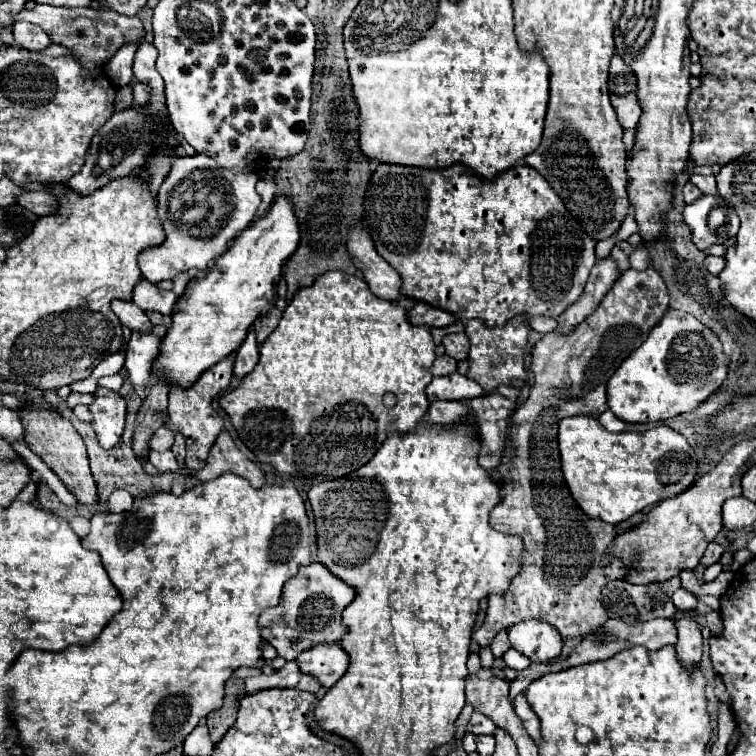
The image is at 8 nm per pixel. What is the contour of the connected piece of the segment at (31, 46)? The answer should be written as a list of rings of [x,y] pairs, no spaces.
[[[14,22],[12,26],[16,44],[26,48],[26,50],[44,50],[46,46],[52,44],[52,40],[46,36],[46,32],[30,22]]]

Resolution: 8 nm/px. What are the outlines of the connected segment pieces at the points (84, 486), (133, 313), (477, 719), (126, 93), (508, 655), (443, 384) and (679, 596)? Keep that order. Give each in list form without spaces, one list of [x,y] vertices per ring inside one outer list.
[[[44,402],[28,404],[28,408],[24,408],[20,412],[20,418],[22,418],[22,424],[26,426],[26,442],[32,448],[32,452],[38,454],[58,474],[58,478],[68,486],[68,490],[72,490],[72,494],[76,496],[76,500],[80,504],[96,506],[98,490],[96,490],[94,478],[90,474],[86,446],[84,446],[80,434],[72,428],[72,424],[68,420],[60,418],[58,414],[54,414]]]
[[[112,302],[112,312],[120,318],[120,322],[124,326],[128,326],[134,332],[142,332],[142,334],[150,334],[152,332],[152,322],[148,320],[146,312],[138,306],[134,306],[134,302]]]
[[[474,712],[474,714],[472,714],[472,718],[470,718],[470,724],[468,724],[468,732],[494,736],[494,732],[496,732],[496,726],[494,726],[494,722],[490,722],[490,718],[486,718],[484,714],[478,714],[478,712]]]
[[[130,86],[118,88],[116,100],[114,100],[114,112],[126,110],[126,108],[132,108],[132,106],[134,106],[134,100],[132,100],[132,90],[130,90]]]
[[[510,648],[508,652],[504,652],[502,660],[504,660],[510,668],[514,668],[514,670],[524,670],[524,668],[530,666],[530,660],[528,660],[524,654],[520,654],[518,650],[514,650],[514,648]]]
[[[454,372],[454,374],[448,374],[448,376],[436,376],[432,378],[432,382],[426,386],[426,396],[430,402],[436,402],[436,400],[470,400],[470,398],[476,398],[482,394],[482,388]]]
[[[678,588],[678,590],[674,592],[672,600],[674,600],[676,608],[680,608],[680,610],[692,610],[692,608],[696,606],[696,602],[698,602],[696,596],[690,594],[690,592],[686,592],[684,588]]]

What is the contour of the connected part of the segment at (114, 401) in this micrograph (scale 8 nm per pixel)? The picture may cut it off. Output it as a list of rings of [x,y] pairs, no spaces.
[[[98,386],[92,394],[94,402],[88,406],[92,412],[92,426],[96,438],[104,450],[112,450],[124,432],[124,418],[126,418],[126,400],[108,388]]]

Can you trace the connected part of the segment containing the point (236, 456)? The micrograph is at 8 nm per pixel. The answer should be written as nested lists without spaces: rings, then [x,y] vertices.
[[[222,430],[222,434],[216,438],[214,446],[210,448],[204,468],[196,470],[192,476],[196,480],[206,482],[206,480],[218,478],[224,472],[234,472],[238,476],[246,476],[250,482],[254,482],[254,486],[264,484],[264,472],[238,450],[238,446],[234,444],[228,430]]]

